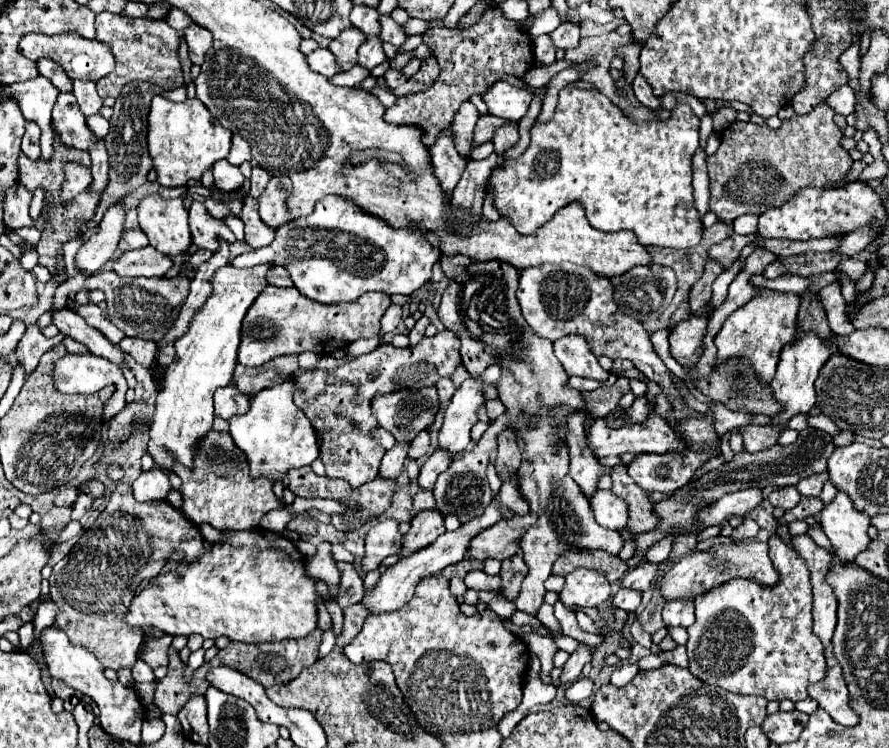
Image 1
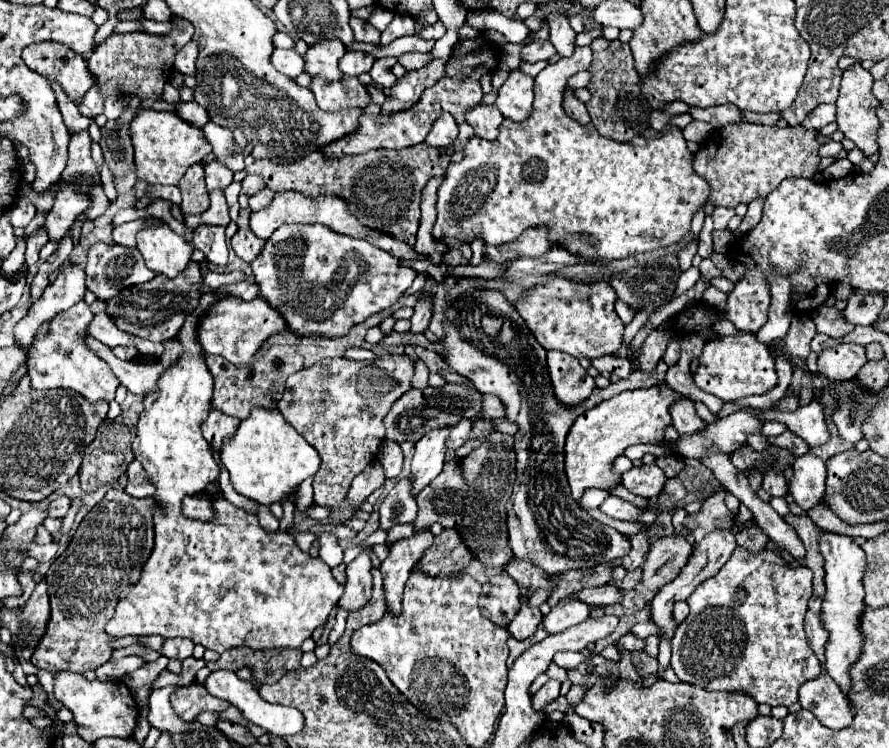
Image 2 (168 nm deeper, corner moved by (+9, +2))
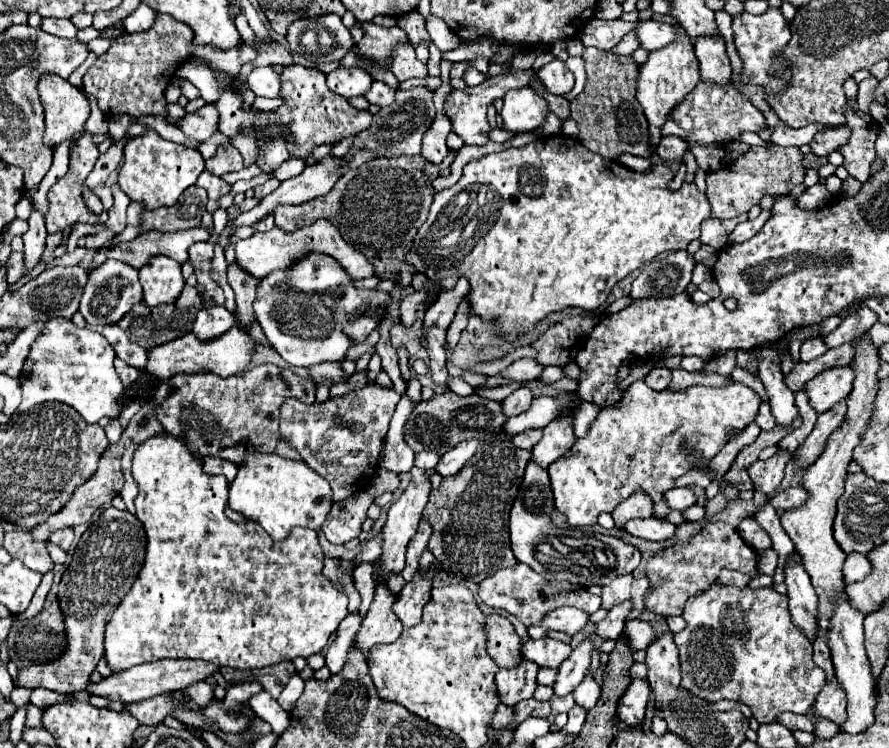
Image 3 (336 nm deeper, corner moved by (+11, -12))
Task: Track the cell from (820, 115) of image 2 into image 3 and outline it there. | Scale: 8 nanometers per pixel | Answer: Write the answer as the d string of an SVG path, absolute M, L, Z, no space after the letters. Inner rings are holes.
M778 122L774 128L772 128L772 142L778 144L778 146L804 146L808 144L816 132L824 130L824 126L806 126L806 128L800 128L800 130L794 130L790 126L786 126L784 122Z

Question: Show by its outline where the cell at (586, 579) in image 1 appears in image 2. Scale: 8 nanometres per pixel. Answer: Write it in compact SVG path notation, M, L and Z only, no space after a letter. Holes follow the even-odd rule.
M568 594L550 610L550 614L544 616L544 628L548 634L564 632L566 628L584 622L588 614L590 614L590 606L578 600L576 594Z

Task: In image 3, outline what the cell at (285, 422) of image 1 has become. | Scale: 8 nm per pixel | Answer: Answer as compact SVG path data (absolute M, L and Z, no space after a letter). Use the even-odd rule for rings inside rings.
M250 454L230 484L228 506L260 524L274 540L284 540L288 530L296 526L320 530L332 506L332 490L328 482L304 462L286 460L276 454Z

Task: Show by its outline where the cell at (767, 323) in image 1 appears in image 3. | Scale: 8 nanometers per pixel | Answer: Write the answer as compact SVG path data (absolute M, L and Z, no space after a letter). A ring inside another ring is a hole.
M636 380L626 392L616 408L604 408L590 424L584 438L578 438L570 452L562 460L548 468L550 486L554 494L554 506L566 516L566 522L574 528L596 524L602 512L612 512L620 502L624 502L634 492L644 492L652 498L654 518L666 518L672 510L668 508L664 494L676 488L674 480L686 474L698 458L704 462L712 460L734 432L742 432L750 422L754 422L760 408L760 398L756 392L744 384L732 382L724 388L704 388L690 386L686 390L664 390L656 392L648 388L642 380Z

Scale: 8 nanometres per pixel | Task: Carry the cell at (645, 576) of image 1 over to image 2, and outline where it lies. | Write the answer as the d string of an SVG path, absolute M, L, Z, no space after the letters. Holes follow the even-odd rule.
M608 582L604 586L598 586L598 588L584 588L578 592L578 598L584 600L586 604L590 606L606 606L606 604L616 604L622 600L622 590Z

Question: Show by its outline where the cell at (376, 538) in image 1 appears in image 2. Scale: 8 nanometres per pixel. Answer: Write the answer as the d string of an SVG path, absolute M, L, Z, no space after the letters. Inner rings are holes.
M366 546L362 548L360 556L354 558L348 568L346 568L346 590L342 594L342 598L338 600L340 608L346 610L358 610L362 608L362 604L366 604L370 600L370 592L372 592L372 560L370 560L372 548Z

